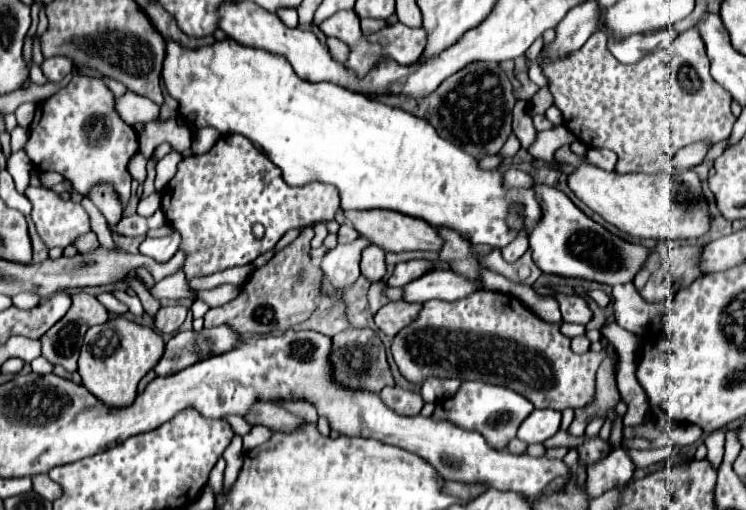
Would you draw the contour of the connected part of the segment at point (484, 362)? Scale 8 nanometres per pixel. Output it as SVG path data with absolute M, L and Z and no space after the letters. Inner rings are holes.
M477 290L467 298L455 302L429 300L423 304L419 318L403 328L391 344L393 358L401 374L415 386L421 386L427 378L457 378L457 380L479 380L487 384L499 384L515 390L535 404L535 408L583 408L593 400L595 394L595 372L603 360L603 352L573 354L571 338L561 334L563 322L543 322L531 314L519 298L503 292Z

